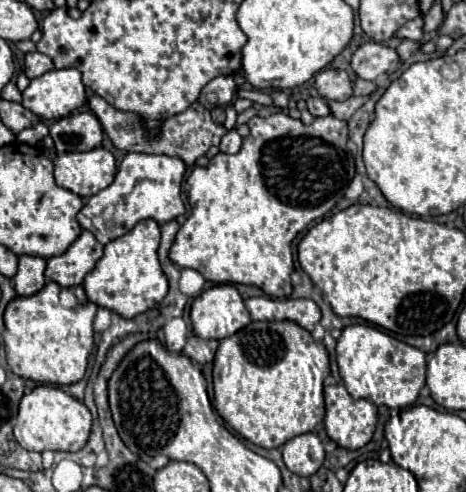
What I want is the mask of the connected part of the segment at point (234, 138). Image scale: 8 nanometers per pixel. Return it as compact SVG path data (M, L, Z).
M230 130L226 132L226 136L222 136L222 142L220 142L220 150L226 152L226 154L236 154L242 146L242 138L236 130Z

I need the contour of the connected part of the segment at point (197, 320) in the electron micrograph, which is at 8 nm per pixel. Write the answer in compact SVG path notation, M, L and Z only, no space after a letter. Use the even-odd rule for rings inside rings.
M232 284L204 290L190 306L192 328L200 338L222 340L250 324L250 314L242 296Z

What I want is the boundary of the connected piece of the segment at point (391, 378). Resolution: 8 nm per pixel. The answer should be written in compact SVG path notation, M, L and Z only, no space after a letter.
M352 324L342 330L342 336L336 344L336 360L340 368L340 378L346 384L346 390L352 398L366 398L376 406L384 404L388 408L406 408L412 406L420 394L420 388L426 382L426 354L406 342L402 342L385 333L378 327L366 324Z

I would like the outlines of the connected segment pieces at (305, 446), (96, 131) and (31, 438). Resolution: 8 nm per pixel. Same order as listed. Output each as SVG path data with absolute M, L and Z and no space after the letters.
M312 432L290 438L282 448L286 468L298 476L312 476L324 462L324 446Z
M74 112L56 120L50 126L50 136L56 150L62 152L86 152L102 144L104 132L98 118L92 112Z
M36 386L32 392L24 394L20 402L14 436L22 448L32 452L44 452L44 450L76 452L86 444L90 436L90 426L92 426L92 414L82 402L68 396L62 388Z

